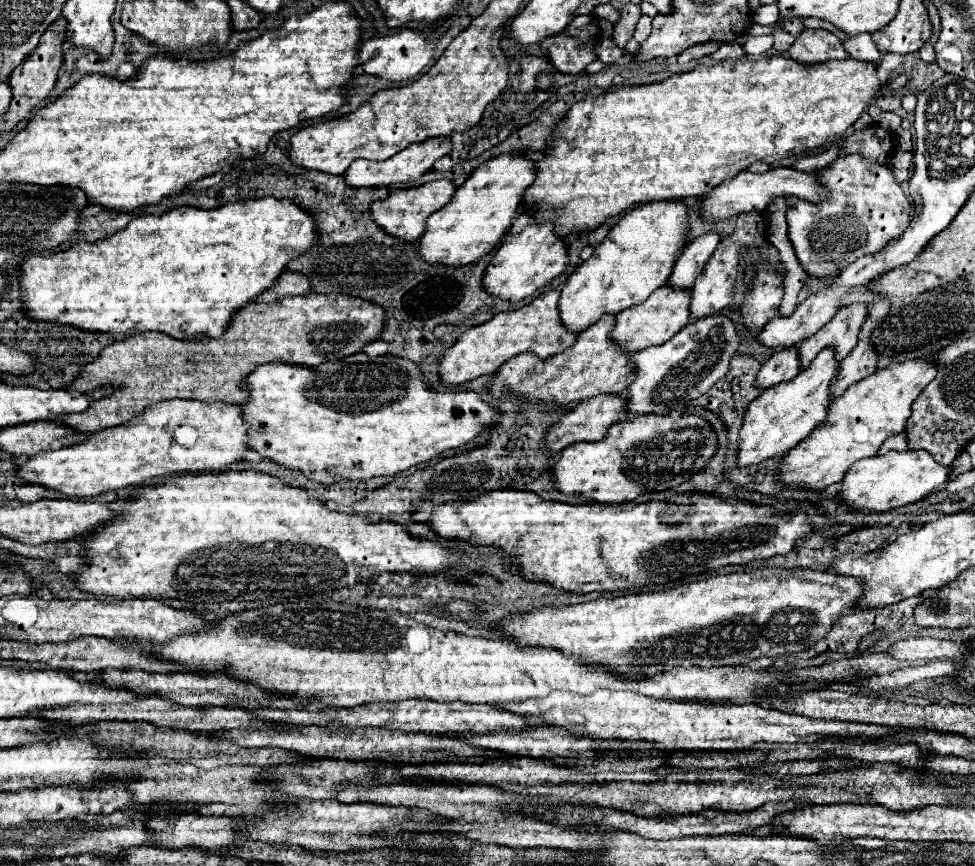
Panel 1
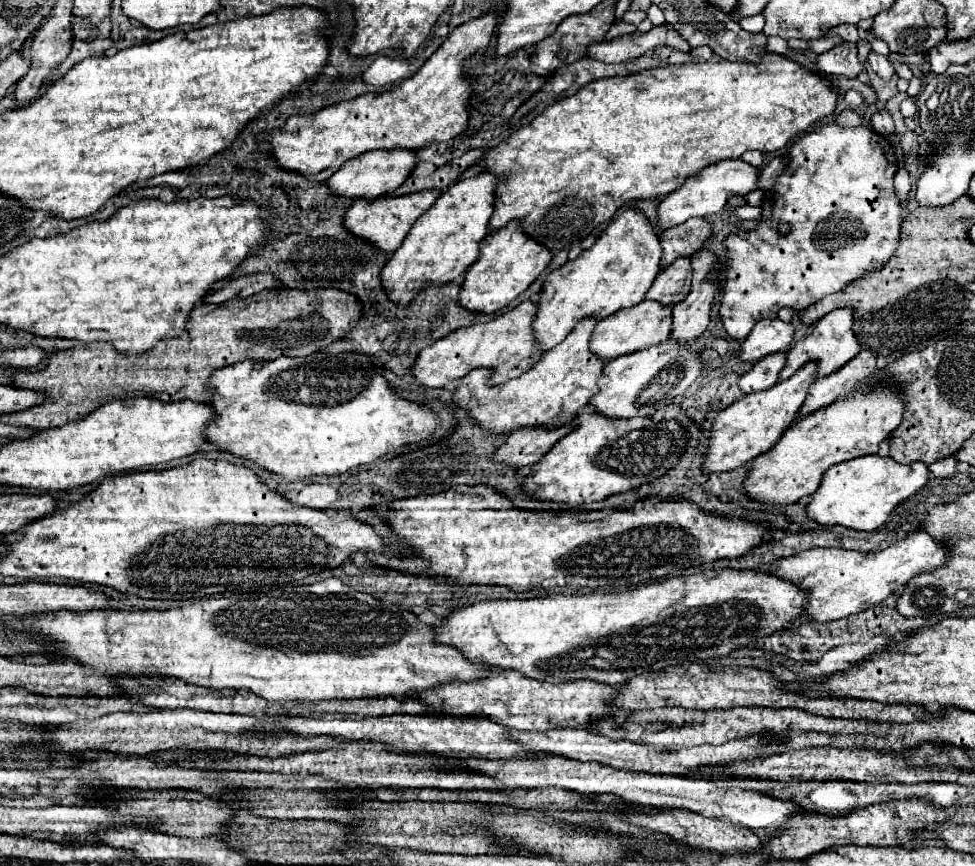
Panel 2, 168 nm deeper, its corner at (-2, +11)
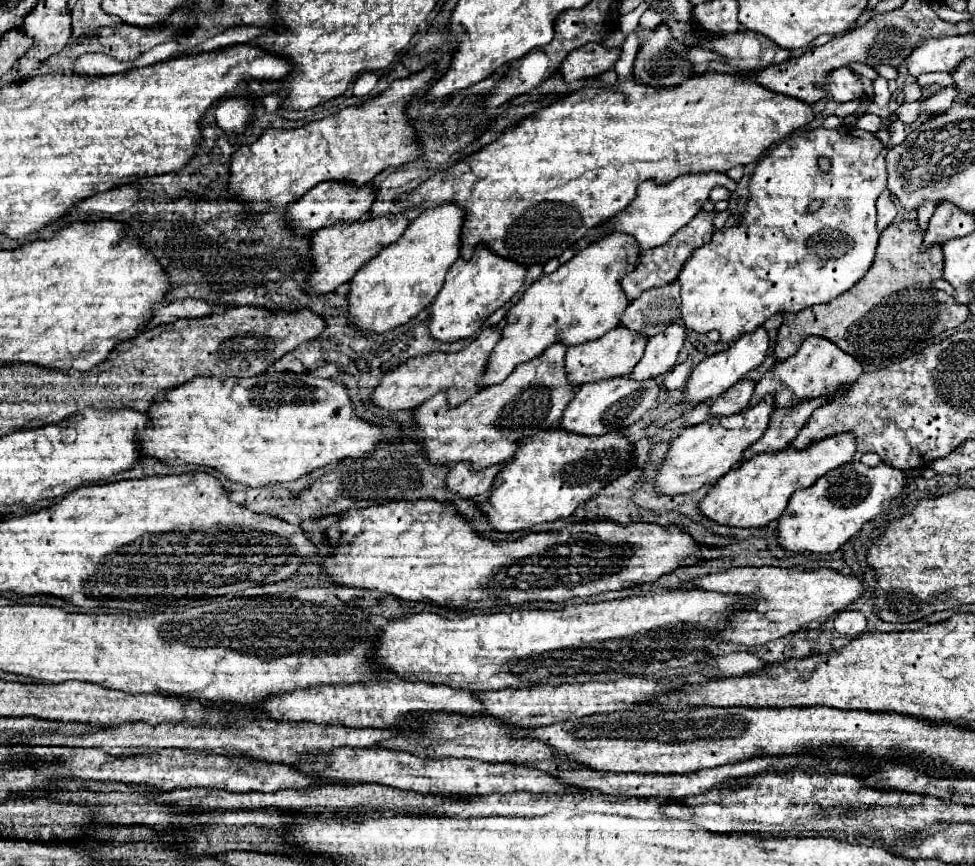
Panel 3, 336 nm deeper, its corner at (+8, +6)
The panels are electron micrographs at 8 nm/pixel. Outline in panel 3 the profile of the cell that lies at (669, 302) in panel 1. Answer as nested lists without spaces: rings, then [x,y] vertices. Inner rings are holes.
[[[609,330],[605,338],[599,338],[597,342],[587,342],[585,346],[573,346],[565,354],[565,372],[573,386],[583,386],[589,382],[609,380],[627,376],[635,364],[643,358],[647,338],[637,338],[637,334],[629,334],[629,330]]]

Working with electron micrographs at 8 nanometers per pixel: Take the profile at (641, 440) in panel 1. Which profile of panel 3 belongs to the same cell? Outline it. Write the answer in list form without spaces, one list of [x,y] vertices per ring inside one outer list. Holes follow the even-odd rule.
[[[539,430],[525,434],[517,452],[503,464],[489,490],[491,508],[481,508],[491,532],[521,532],[535,524],[569,518],[573,510],[597,494],[607,484],[633,468],[633,446],[623,434],[607,434],[605,438],[577,438],[565,430]]]

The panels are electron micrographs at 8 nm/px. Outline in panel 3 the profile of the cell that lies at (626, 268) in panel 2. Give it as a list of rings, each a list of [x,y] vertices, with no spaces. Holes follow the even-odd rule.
[[[609,234],[579,250],[553,274],[541,276],[537,282],[533,282],[519,302],[509,308],[505,326],[501,330],[501,340],[493,348],[479,384],[483,388],[499,384],[515,370],[517,364],[541,356],[555,342],[577,346],[597,340],[615,328],[617,318],[621,318],[629,304],[621,294],[619,280],[625,276],[625,272],[633,270],[637,258],[639,250],[633,238],[625,238],[623,234]]]

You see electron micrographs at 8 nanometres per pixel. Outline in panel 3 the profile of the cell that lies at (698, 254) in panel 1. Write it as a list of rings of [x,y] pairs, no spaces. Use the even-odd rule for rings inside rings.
[[[671,282],[665,288],[647,290],[645,294],[641,294],[637,302],[627,306],[619,320],[619,326],[653,338],[667,326],[681,322],[679,306],[679,282]]]

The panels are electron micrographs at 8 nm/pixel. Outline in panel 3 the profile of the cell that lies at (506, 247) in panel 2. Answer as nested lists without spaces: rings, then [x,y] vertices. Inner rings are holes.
[[[479,246],[469,262],[459,258],[447,272],[445,284],[431,304],[427,322],[429,336],[437,338],[439,342],[459,342],[471,338],[483,326],[489,314],[493,314],[507,300],[511,300],[513,294],[519,292],[519,288],[523,286],[523,278],[525,266],[509,262],[505,258],[497,258],[491,250],[485,250],[485,246]]]

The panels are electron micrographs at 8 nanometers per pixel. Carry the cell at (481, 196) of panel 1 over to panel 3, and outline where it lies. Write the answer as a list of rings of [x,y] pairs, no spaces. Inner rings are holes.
[[[437,206],[433,210],[421,212],[403,232],[403,236],[389,244],[389,248],[383,248],[379,254],[375,254],[367,264],[359,268],[359,272],[351,278],[351,288],[347,294],[347,318],[349,326],[355,326],[363,334],[385,334],[393,328],[399,328],[407,324],[411,318],[415,318],[423,308],[427,308],[439,290],[443,288],[445,274],[453,266],[453,262],[459,258],[459,240],[461,240],[461,222],[463,214],[457,206]]]

